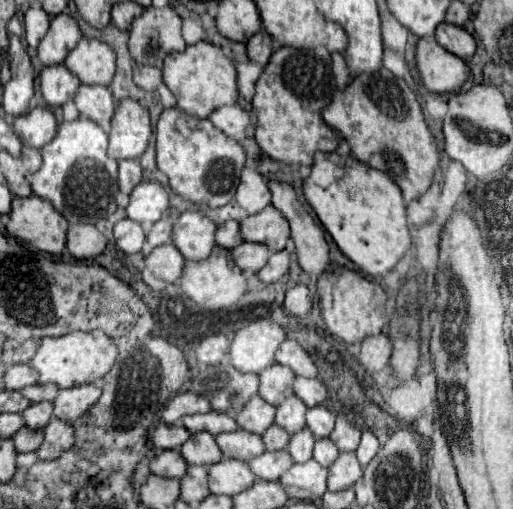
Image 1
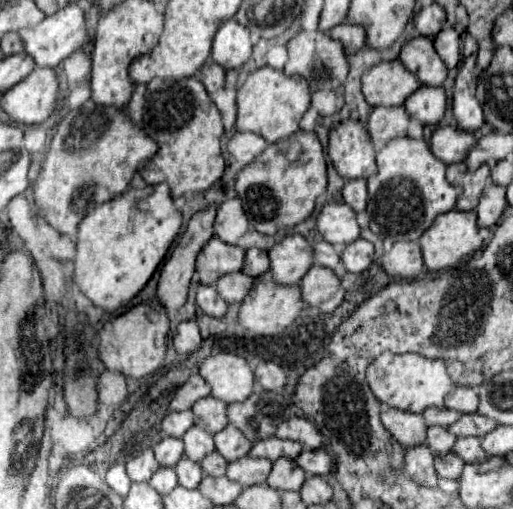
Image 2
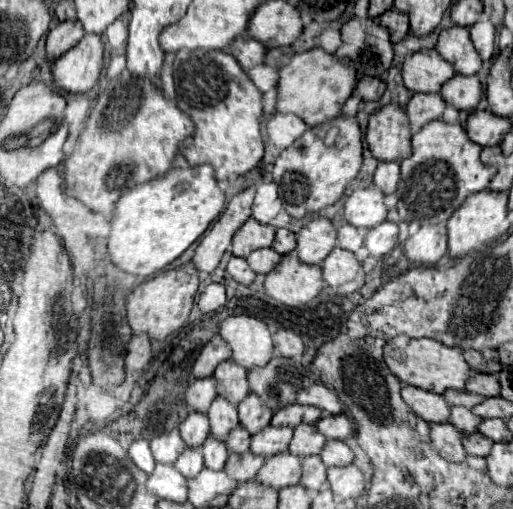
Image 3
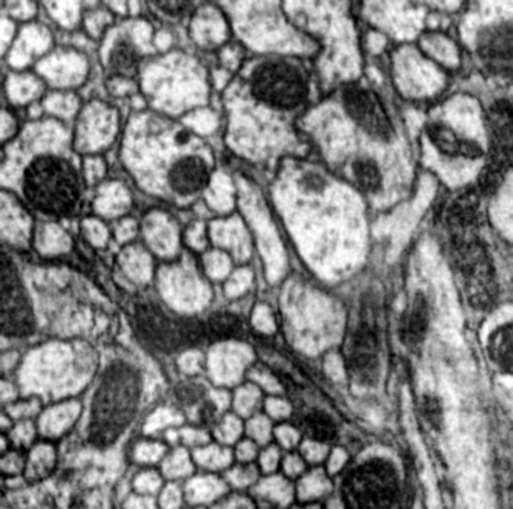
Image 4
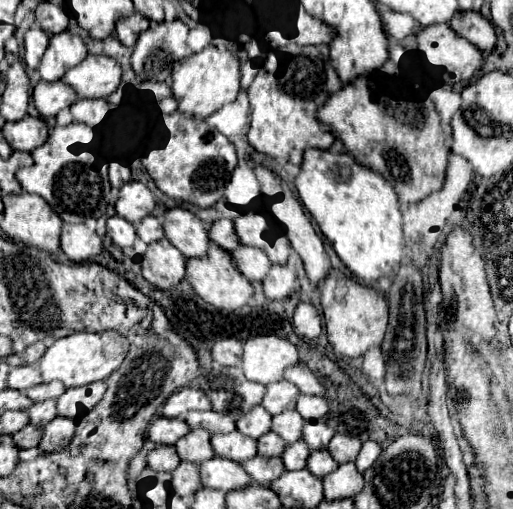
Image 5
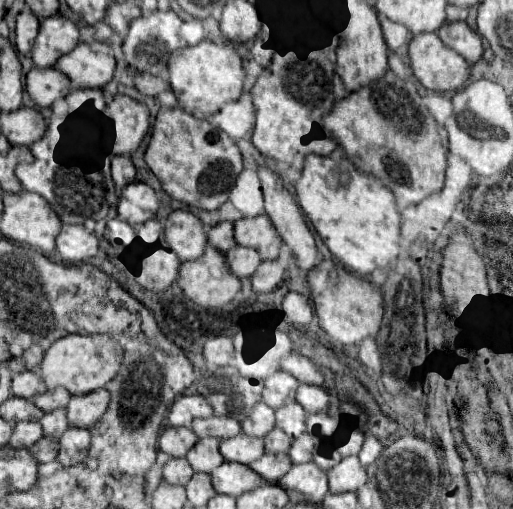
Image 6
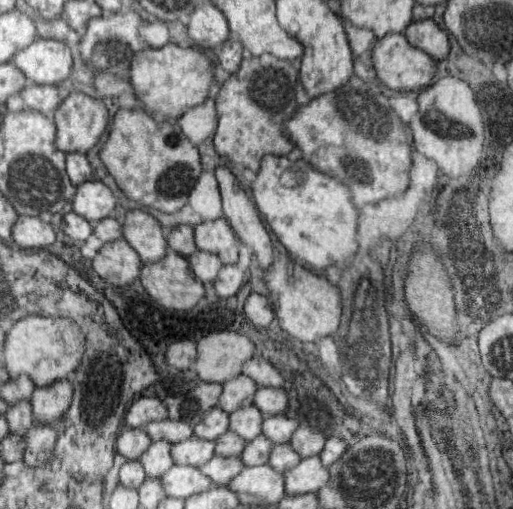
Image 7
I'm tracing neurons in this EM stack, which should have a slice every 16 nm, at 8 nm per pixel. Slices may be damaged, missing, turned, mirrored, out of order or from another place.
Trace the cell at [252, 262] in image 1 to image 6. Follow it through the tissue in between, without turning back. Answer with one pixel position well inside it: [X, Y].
[243, 260]

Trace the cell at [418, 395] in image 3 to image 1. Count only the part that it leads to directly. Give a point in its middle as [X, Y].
[71, 403]

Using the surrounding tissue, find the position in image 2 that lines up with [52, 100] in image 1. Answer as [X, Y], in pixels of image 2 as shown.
[433, 119]

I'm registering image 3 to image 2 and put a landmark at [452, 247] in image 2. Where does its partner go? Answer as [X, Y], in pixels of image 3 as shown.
[479, 230]

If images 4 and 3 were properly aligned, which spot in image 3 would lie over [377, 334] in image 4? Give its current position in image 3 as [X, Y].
[98, 327]

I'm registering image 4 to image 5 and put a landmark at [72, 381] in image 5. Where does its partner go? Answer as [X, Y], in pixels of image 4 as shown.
[50, 397]

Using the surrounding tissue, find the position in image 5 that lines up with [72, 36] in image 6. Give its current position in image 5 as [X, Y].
[81, 50]

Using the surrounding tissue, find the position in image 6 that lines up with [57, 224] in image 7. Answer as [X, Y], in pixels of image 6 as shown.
[100, 232]

